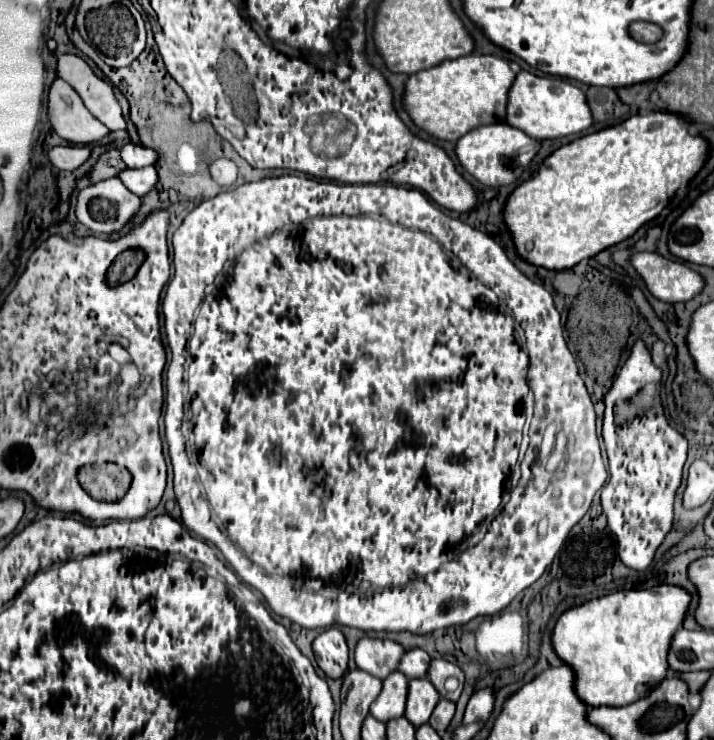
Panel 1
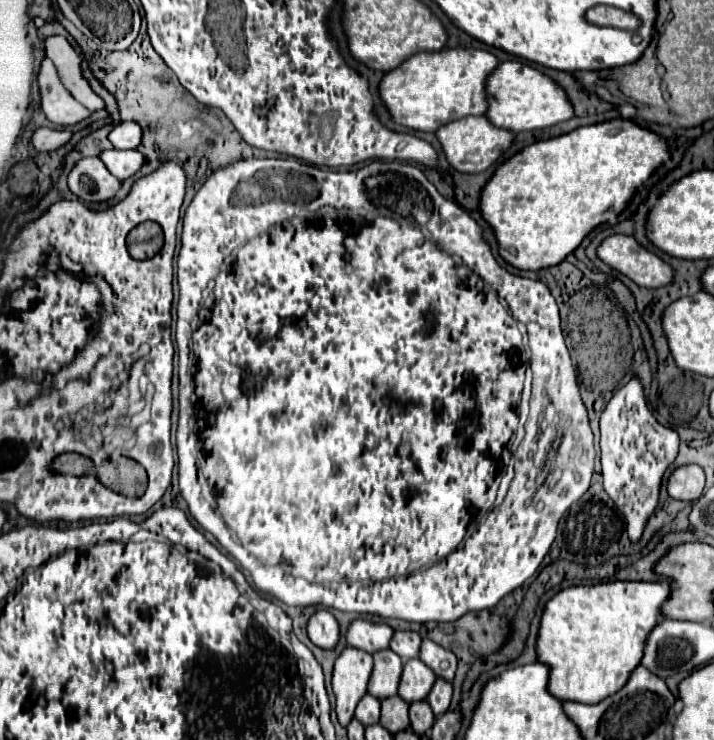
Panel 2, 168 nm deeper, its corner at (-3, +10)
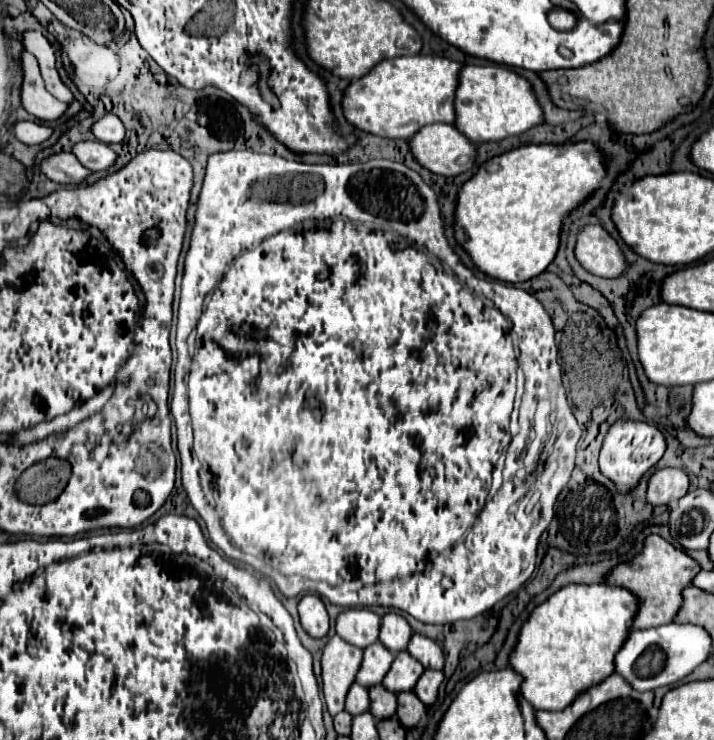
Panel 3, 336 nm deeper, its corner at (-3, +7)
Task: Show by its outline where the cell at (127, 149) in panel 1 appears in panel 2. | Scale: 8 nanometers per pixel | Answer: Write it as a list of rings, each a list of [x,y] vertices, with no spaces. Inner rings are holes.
[[[121,122],[111,130],[109,140],[119,150],[135,150],[143,140],[143,130],[135,122]]]

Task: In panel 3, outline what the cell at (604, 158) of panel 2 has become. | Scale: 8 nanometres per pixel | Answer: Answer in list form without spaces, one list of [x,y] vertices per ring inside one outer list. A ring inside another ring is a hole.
[[[593,143],[575,145],[525,145],[481,163],[457,193],[455,239],[469,253],[477,271],[507,283],[523,283],[543,273],[559,247],[561,219],[589,197],[605,177],[605,155]],[[459,233],[467,235],[467,245]],[[461,239],[461,241],[459,241]]]

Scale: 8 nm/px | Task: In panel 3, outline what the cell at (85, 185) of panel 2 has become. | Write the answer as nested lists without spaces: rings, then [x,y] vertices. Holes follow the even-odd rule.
[[[65,151],[53,153],[45,159],[41,159],[39,167],[45,177],[49,177],[51,181],[61,183],[61,185],[77,185],[91,173],[87,167],[83,167],[77,161],[77,157],[73,153],[65,153]]]

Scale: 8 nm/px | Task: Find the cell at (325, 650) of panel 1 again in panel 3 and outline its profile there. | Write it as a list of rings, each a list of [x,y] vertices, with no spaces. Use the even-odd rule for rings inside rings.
[[[303,595],[299,601],[299,617],[303,629],[311,637],[325,637],[329,631],[329,615],[325,611],[323,601],[317,595]]]

